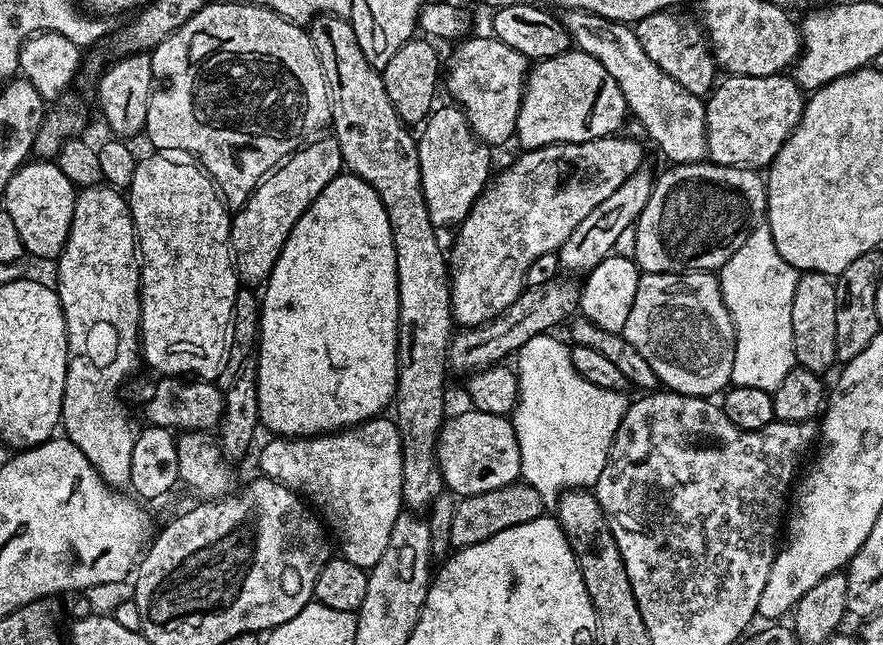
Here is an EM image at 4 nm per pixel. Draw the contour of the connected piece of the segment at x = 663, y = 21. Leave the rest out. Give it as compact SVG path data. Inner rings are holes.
M679 11L655 12L646 18L637 20L634 27L638 42L642 42L642 50L650 54L650 62L654 62L670 78L674 78L690 94L704 98L711 93L717 83L718 65L712 58L711 47L704 35L703 28L695 19L679 16Z

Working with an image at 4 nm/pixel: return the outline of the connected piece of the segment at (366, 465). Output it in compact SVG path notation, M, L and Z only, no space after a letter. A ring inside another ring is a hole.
M377 418L375 420L365 420L363 424L355 425L351 428L345 428L339 432L324 433L315 437L273 437L272 441L266 443L260 452L260 469L259 471L272 480L279 480L280 483L286 485L292 491L300 493L302 496L309 498L313 507L322 515L327 527L330 527L331 533L340 544L338 552L341 557L350 562L354 562L354 566L370 570L378 562L378 558L382 558L382 554L386 551L386 542L390 542L390 530L394 530L394 522L402 514L402 505L404 504L404 495L402 494L402 462L404 455L402 454L402 445L400 445L400 431L396 429L395 419Z

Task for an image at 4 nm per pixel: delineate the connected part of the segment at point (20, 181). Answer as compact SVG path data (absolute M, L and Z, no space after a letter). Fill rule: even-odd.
M33 159L25 162L10 178L2 194L2 210L14 218L14 226L22 237L22 246L29 257L55 261L66 246L70 222L74 218L74 202L78 189L62 174L54 162Z

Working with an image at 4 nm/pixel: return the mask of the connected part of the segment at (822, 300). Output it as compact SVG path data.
M805 272L800 277L794 290L794 302L790 306L790 326L794 334L794 354L796 364L799 367L810 370L817 374L824 374L831 364L837 363L836 359L836 339L838 338L834 314L838 310L836 301L836 282L833 277L822 274L821 272Z

